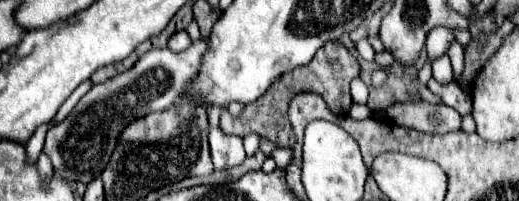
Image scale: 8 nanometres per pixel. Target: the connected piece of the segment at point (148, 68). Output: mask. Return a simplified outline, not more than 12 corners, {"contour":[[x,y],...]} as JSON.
{"contour":[[206,40],[150,50],[46,134],[54,174],[84,184],[132,120],[176,104]]}

